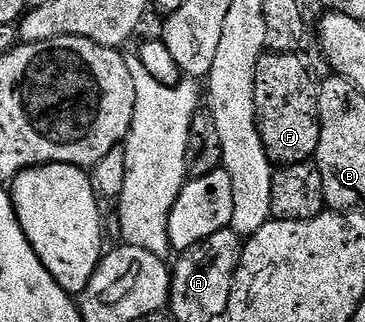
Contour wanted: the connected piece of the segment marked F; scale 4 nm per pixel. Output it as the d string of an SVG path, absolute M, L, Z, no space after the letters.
M267 51L256 67L258 130L268 159L278 167L310 161L320 143L318 89L302 59L296 53Z

